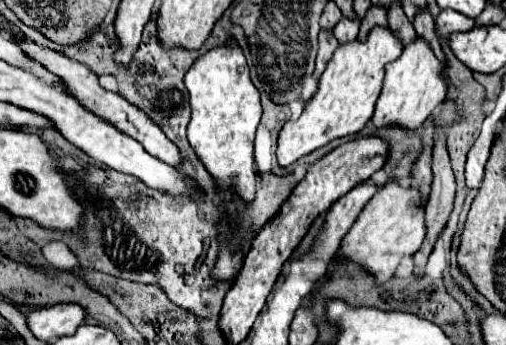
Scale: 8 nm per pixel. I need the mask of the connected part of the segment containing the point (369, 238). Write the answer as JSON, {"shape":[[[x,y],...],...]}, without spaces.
{"shape":[[[392,177],[368,201],[358,221],[352,225],[348,235],[342,239],[338,255],[344,255],[364,265],[368,271],[376,275],[378,283],[384,283],[396,273],[402,259],[412,257],[420,249],[424,237],[426,237],[426,217],[424,217],[420,189],[412,185],[404,185]]]}

